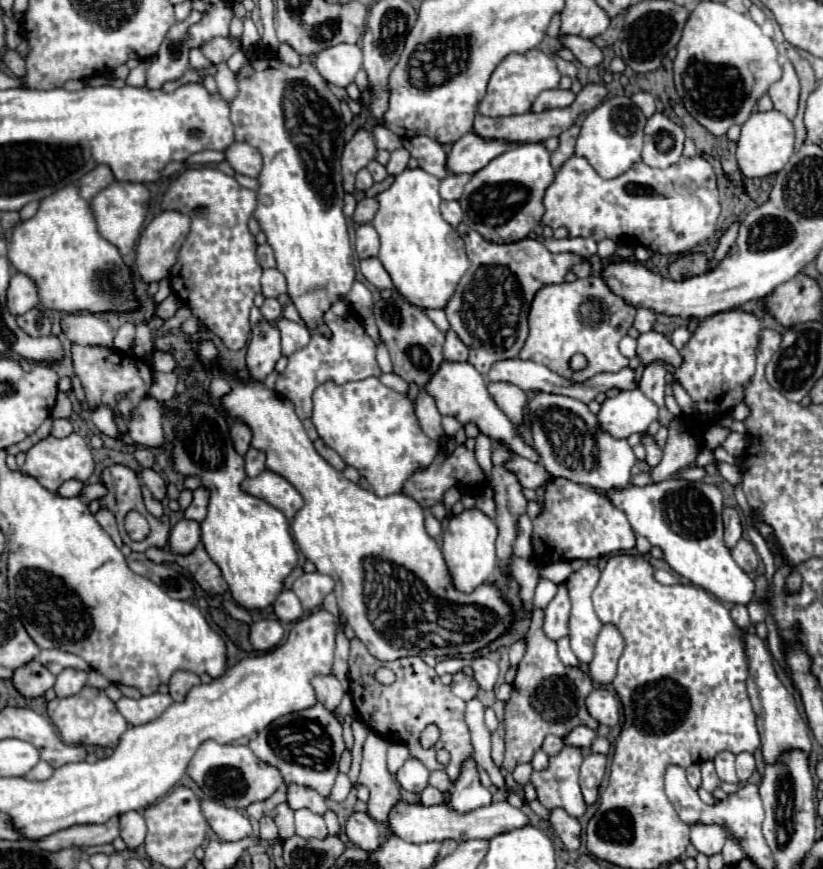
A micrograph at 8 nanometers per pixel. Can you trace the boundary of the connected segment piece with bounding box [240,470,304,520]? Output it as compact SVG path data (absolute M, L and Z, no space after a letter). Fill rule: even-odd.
M264 470L260 476L256 478L246 478L240 488L256 498L262 498L266 500L268 504L272 504L274 508L282 510L284 516L288 520L294 518L294 514L302 508L304 500L302 496L298 494L298 490L288 482L284 480L282 476L270 472L270 470Z

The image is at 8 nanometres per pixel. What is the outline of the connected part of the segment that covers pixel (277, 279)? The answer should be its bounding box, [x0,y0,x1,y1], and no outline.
[260,268,286,298]

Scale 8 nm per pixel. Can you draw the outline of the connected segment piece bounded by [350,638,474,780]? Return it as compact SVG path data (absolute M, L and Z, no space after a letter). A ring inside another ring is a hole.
M358 638L350 640L350 694L352 694L356 712L362 716L368 728L372 728L374 732L378 732L382 738L390 742L408 744L410 756L422 760L426 768L444 770L450 776L450 780L456 780L460 776L462 764L468 758L472 758L474 748L470 742L470 730L464 720L466 704L452 694L450 686L444 686L440 682L440 676L434 672L434 668L428 666L420 656L408 656L408 658L398 658L394 662L382 662L374 658ZM378 668L390 668L396 674L396 682L390 686L382 686L374 678L374 672ZM428 724L436 724L442 736L434 748L424 750L418 738ZM440 748L450 752L450 762L446 766L436 760L436 752Z

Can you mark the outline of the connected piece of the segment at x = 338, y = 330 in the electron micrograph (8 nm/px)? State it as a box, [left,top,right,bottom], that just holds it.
[276,302,380,420]

